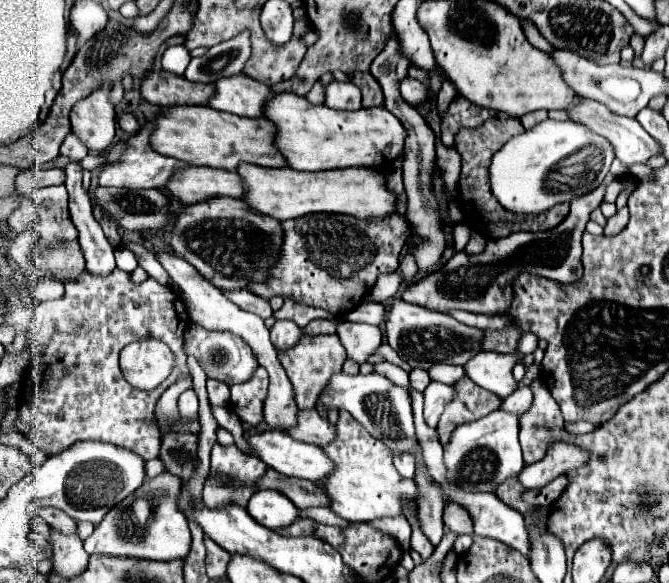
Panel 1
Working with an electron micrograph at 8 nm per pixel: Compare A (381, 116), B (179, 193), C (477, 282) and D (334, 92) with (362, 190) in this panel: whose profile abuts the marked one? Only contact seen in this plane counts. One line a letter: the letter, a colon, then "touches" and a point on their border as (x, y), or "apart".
A: touches (328, 169)
B: touches (242, 183)
C: apart
D: apart

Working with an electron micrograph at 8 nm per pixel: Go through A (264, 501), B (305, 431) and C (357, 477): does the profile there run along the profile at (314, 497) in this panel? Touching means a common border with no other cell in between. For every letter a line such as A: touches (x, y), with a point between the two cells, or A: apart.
A: touches (280, 493)
B: apart
C: touches (324, 494)

